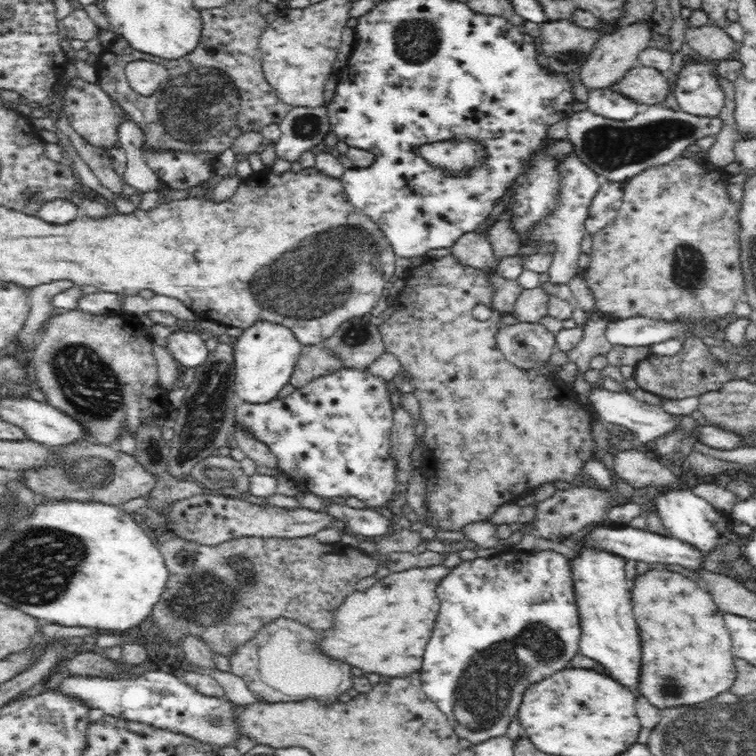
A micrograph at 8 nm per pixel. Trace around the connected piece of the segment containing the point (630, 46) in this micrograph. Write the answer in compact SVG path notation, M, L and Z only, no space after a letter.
M648 18L637 21L636 24L624 26L624 28L616 28L610 34L604 34L595 45L595 50L590 54L590 57L579 68L578 76L580 77L580 82L588 91L608 88L612 84L620 82L631 68L639 66L638 54L642 50L652 47L649 39L652 34L652 27L653 22Z

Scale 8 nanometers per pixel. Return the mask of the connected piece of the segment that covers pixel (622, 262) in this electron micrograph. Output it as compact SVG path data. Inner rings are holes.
M680 155L680 156L677 156L677 157L676 157L676 158L673 158L673 159L672 159L672 160L670 160L670 162L667 162L667 163L666 163L666 164L662 164L662 165L658 165L658 166L653 166L653 167L652 167L652 168L649 168L649 169L646 169L646 170L643 170L643 171L642 171L642 172L639 172L639 173L638 173L638 174L636 174L636 176L633 176L633 177L632 177L632 178L631 178L631 179L628 179L628 180L627 180L627 181L625 181L625 182L624 182L624 183L625 183L625 186L624 186L624 200L622 200L622 208L620 208L620 212L618 212L618 216L616 216L616 220L614 220L614 222L612 222L612 224L607 224L607 225L606 225L606 226L604 226L604 228L601 228L601 229L600 229L600 230L597 230L597 231L596 231L596 232L595 232L595 233L593 233L593 234L592 234L592 244L591 244L591 254L590 254L590 255L589 255L589 258L590 258L590 260L589 260L589 261L590 261L590 265L589 265L589 267L588 267L588 268L586 268L586 269L585 269L585 270L583 270L583 271L582 271L582 278L583 278L583 280L584 280L584 282L585 282L585 283L586 283L586 284L587 284L587 285L588 285L588 286L589 286L589 290L590 290L590 291L592 291L592 296L594 296L594 300L595 300L595 301L596 301L596 309L595 309L595 310L596 310L596 311L597 311L597 310L598 310L598 311L600 311L600 312L603 312L603 313L604 313L604 314L607 314L607 316L608 316L608 317L609 317L609 318L611 318L611 320L616 320L616 319L625 319L625 318L632 318L632 317L646 317L646 318L654 318L654 320L666 320L666 318L677 318L677 319L678 319L678 322L714 322L714 320L722 320L722 318L727 318L727 317L729 317L729 316L730 316L730 317L733 317L733 318L734 318L734 316L735 316L735 313L734 313L734 312L735 312L735 310L736 310L736 302L738 302L738 300L743 300L743 299L744 299L744 294L745 294L745 282L744 282L744 275L743 275L743 272L742 272L742 267L741 267L741 260L740 260L740 250L738 250L738 230L739 230L739 222L738 222L738 220L739 220L739 218L738 218L738 216L739 216L739 214L740 214L740 206L739 206L739 204L740 204L740 202L736 202L736 201L734 201L734 200L733 200L733 199L732 199L732 197L730 197L730 194L729 194L729 193L728 193L728 190L727 190L727 180L728 180L728 178L729 178L729 177L730 177L730 176L729 176L729 175L728 175L728 174L726 174L726 171L724 171L724 169L723 169L723 168L720 168L720 170L718 170L718 165L715 165L715 166L706 166L706 164L704 164L704 168L702 168L702 166L701 166L701 164L700 164L700 163L698 163L698 162L696 162L696 161L694 161L694 159L693 159L693 158L692 158L692 157L686 157L686 156L684 156L684 155ZM698 186L704 186L704 196L702 196L702 194L700 194L700 192L698 192Z

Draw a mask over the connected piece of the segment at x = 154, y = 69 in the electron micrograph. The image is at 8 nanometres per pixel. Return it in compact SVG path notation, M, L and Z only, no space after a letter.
M140 59L126 64L124 75L136 93L150 96L168 78L168 71L162 64L149 59Z

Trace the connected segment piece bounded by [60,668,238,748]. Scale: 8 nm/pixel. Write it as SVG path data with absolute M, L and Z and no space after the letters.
M154 668L150 672L136 672L130 678L108 680L106 677L66 677L60 688L66 696L86 701L90 708L100 709L106 714L126 718L128 721L142 721L142 724L152 725L154 728L184 733L204 743L220 744L219 748L238 738L238 734L234 732L234 718L230 716L226 700L202 695L186 683L178 682L178 677L174 674Z

